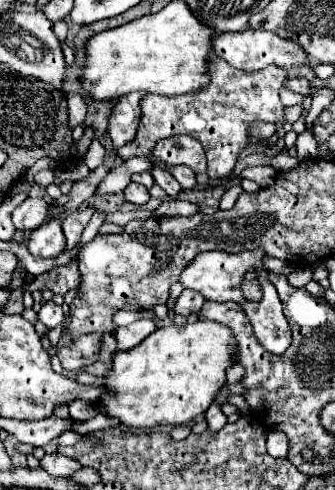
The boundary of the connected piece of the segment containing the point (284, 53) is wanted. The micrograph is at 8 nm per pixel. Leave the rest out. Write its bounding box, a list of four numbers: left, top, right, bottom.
[212,29,308,71]

